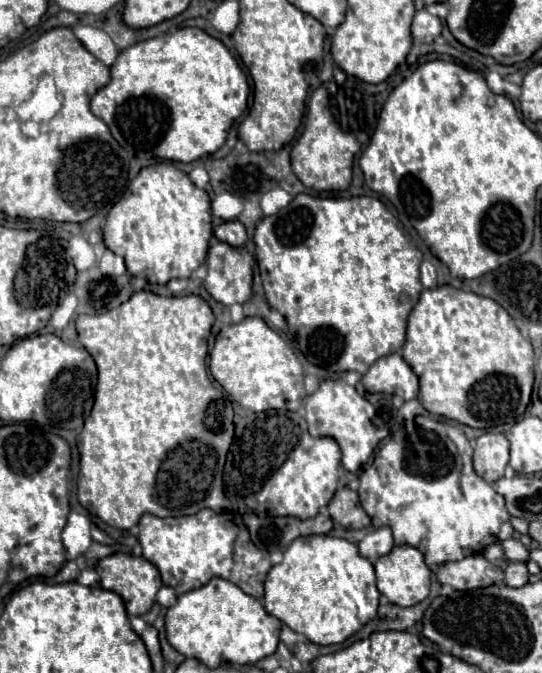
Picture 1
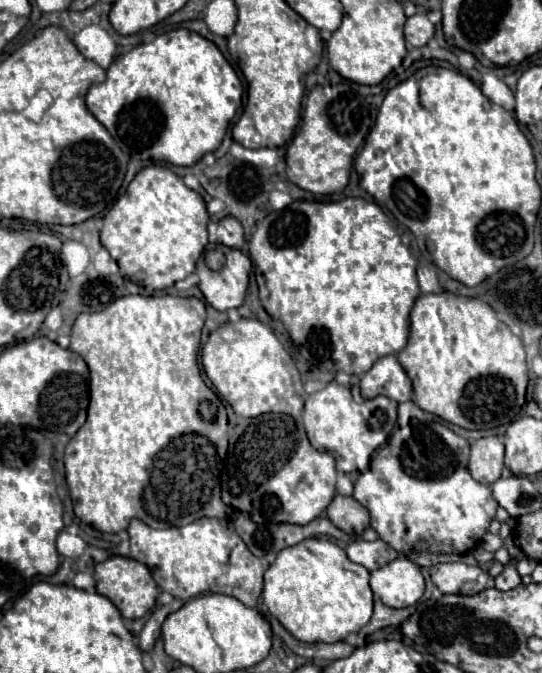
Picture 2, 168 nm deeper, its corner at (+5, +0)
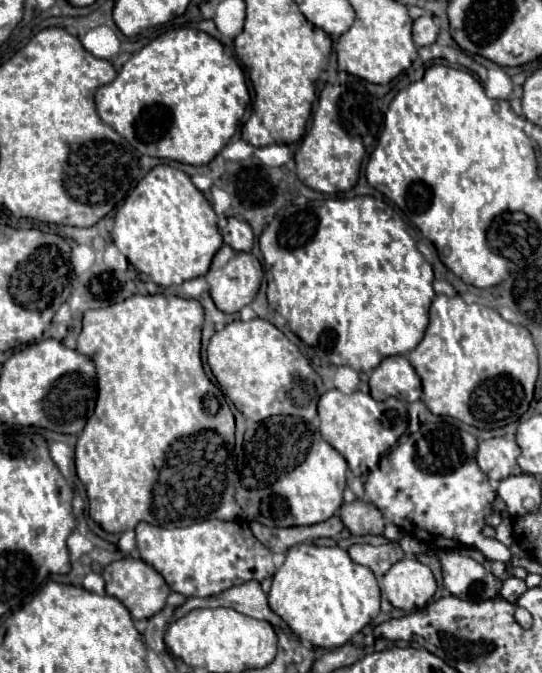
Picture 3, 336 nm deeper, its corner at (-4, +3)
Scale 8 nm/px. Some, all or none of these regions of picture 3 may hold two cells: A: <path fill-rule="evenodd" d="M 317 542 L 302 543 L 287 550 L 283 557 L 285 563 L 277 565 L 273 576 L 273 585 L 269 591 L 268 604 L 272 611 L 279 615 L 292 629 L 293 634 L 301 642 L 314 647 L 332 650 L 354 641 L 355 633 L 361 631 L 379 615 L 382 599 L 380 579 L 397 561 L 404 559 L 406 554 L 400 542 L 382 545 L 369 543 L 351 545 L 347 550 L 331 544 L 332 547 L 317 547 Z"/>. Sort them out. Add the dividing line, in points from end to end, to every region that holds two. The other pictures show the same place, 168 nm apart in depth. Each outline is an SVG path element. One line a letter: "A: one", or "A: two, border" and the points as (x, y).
A: two, border (346, 550), (355, 562), (364, 564), (379, 579)

